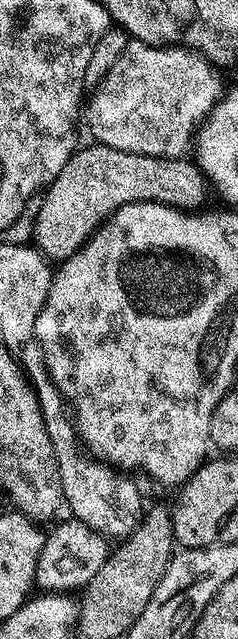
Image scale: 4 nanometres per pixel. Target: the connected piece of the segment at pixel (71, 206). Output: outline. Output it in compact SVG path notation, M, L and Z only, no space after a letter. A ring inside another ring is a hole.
M102 145L91 146L93 147L80 146L75 154L69 157L61 173L57 173L55 182L46 188L42 196L44 199L35 211L35 224L31 227L31 235L35 238L33 246L42 253L44 259L62 261L73 257L73 253L77 253L87 244L91 234L106 223L115 210L126 203L168 203L170 207L180 209L199 209L204 206L203 198L206 197L207 191L209 192L209 184L203 172L199 170L198 162L187 157L166 159L138 155Z

